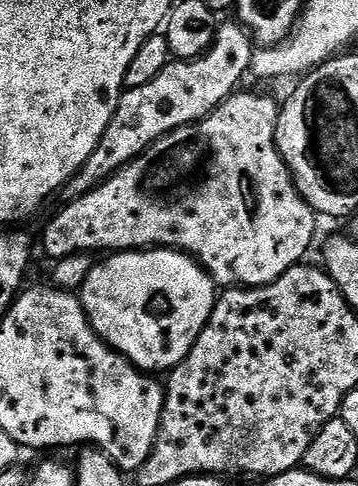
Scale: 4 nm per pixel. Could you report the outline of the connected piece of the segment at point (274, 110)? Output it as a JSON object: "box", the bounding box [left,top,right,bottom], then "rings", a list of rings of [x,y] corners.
{"box":[41,90,319,289],"rings":[[[238,90],[229,96],[206,119],[200,119],[198,123],[188,123],[186,127],[175,129],[159,141],[155,141],[143,154],[135,157],[123,169],[115,172],[107,181],[103,181],[95,189],[91,189],[83,197],[68,200],[65,208],[50,221],[45,227],[45,236],[41,243],[45,251],[50,255],[50,260],[65,259],[69,255],[82,253],[116,253],[118,251],[143,251],[146,249],[172,249],[184,251],[185,254],[193,256],[202,267],[208,271],[218,288],[228,289],[230,287],[262,287],[287,273],[287,269],[298,266],[301,259],[309,251],[313,238],[317,235],[317,222],[319,216],[310,207],[309,203],[301,195],[293,179],[293,173],[285,163],[281,150],[277,148],[277,117],[279,114],[279,103],[276,103],[269,95],[256,95],[253,91]]]}

